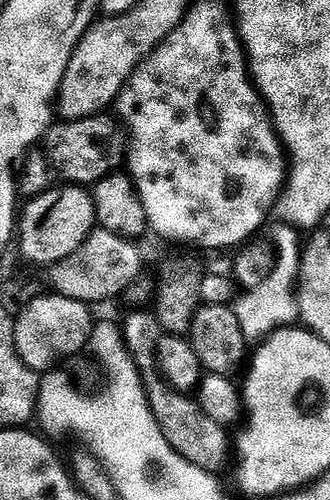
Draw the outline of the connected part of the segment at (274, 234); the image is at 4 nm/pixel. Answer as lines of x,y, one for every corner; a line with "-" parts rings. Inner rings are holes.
275,223
269,239
277,252
275,267
266,280
253,290
247,291
235,301
233,310
238,316
242,334
250,344
265,341
268,336
279,329
291,327
299,321
300,310
297,295
297,283
300,275
300,260
302,257
302,238
299,231
284,223

